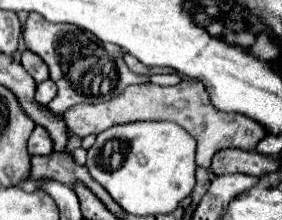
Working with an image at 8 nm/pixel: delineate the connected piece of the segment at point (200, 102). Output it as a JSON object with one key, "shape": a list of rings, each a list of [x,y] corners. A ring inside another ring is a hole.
{"shape":[[[182,79],[174,87],[160,87],[152,83],[144,85],[128,85],[116,99],[104,101],[104,103],[80,103],[72,109],[66,111],[64,115],[68,129],[78,135],[86,137],[90,133],[102,133],[104,129],[116,125],[116,123],[128,123],[128,121],[174,121],[180,127],[184,127],[198,143],[196,147],[196,165],[198,167],[210,167],[210,159],[216,151],[226,149],[226,147],[236,147],[236,149],[254,149],[256,143],[266,135],[260,123],[248,119],[246,115],[230,115],[224,111],[218,111],[212,107],[208,93],[200,81],[194,79]]]}

